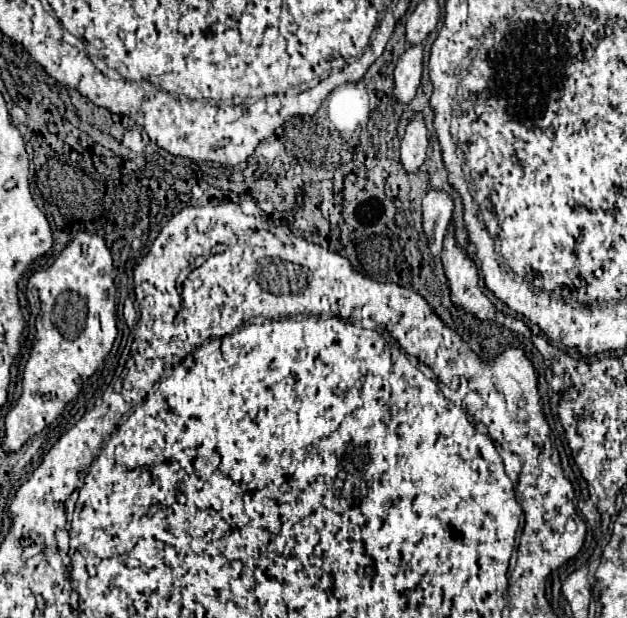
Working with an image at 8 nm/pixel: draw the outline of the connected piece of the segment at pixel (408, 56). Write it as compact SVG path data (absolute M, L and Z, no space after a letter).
M421 46L409 48L395 66L395 88L393 98L401 104L407 104L415 98L415 92L421 84L421 72L423 72L423 50Z

